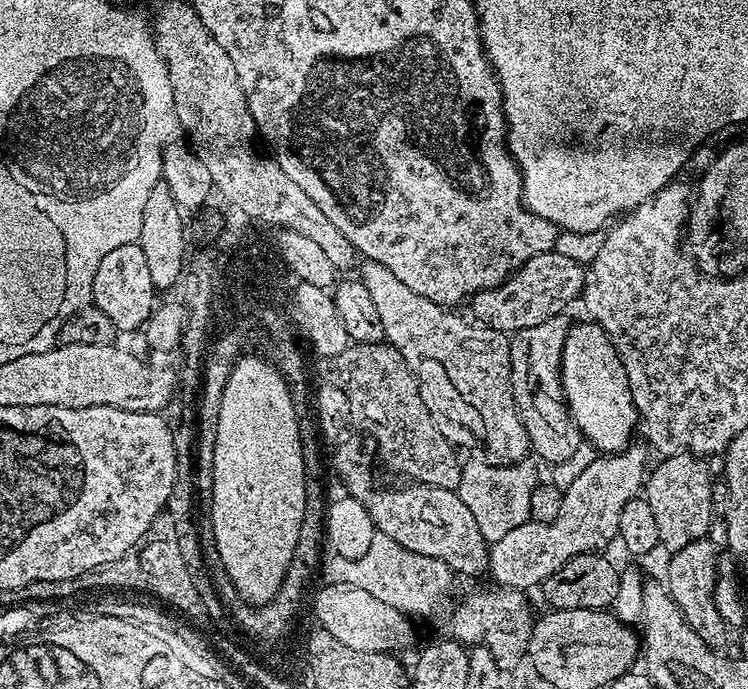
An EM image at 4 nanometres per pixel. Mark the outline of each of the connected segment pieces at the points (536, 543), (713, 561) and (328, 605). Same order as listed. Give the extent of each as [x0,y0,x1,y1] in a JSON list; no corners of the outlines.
[[489,444,648,591],[666,539,729,650],[314,583,414,652]]

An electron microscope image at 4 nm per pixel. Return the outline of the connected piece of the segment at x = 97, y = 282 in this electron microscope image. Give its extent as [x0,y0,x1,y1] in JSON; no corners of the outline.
[91,242,158,333]

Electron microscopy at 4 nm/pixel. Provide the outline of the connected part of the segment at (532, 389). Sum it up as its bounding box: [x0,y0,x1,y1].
[510,315,582,466]

